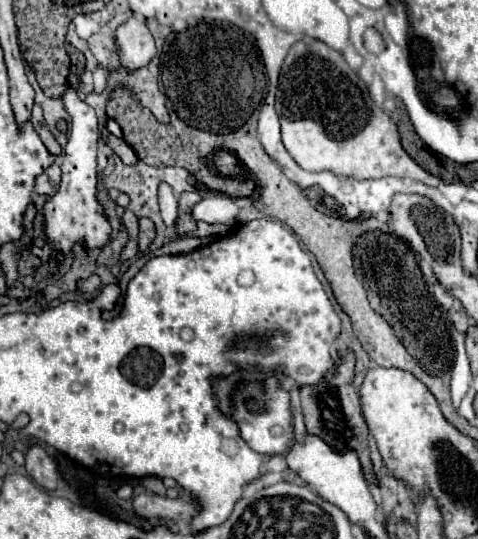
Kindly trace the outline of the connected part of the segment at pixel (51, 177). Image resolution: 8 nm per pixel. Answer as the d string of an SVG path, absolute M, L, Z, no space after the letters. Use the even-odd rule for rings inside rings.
M53 164L35 178L35 192L45 194L45 196L55 194L59 188L59 182L61 182L61 168L59 164Z

